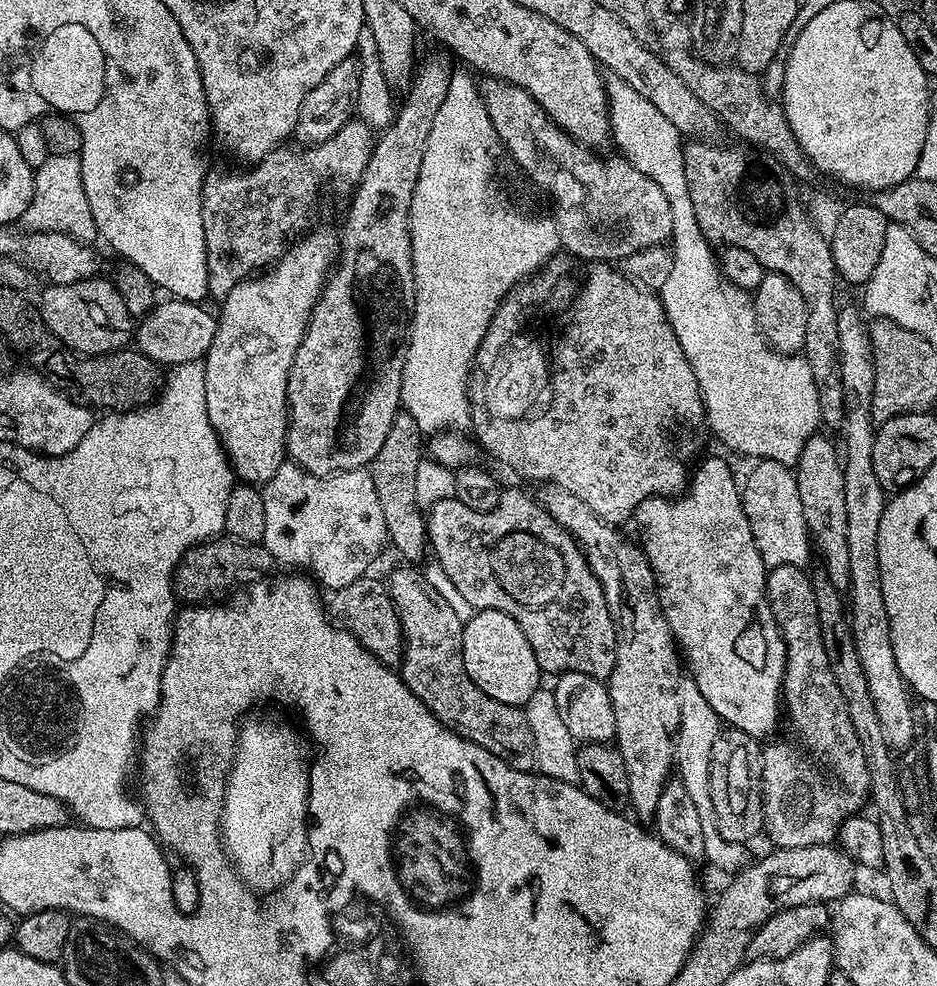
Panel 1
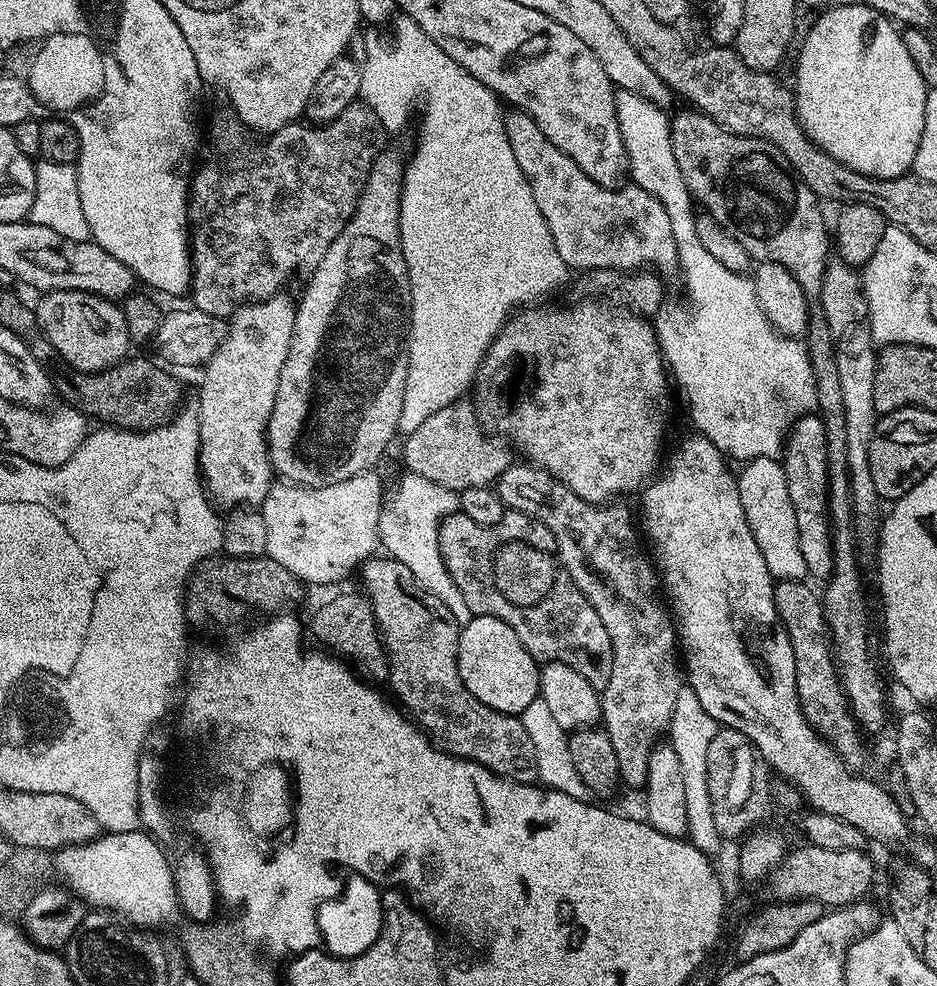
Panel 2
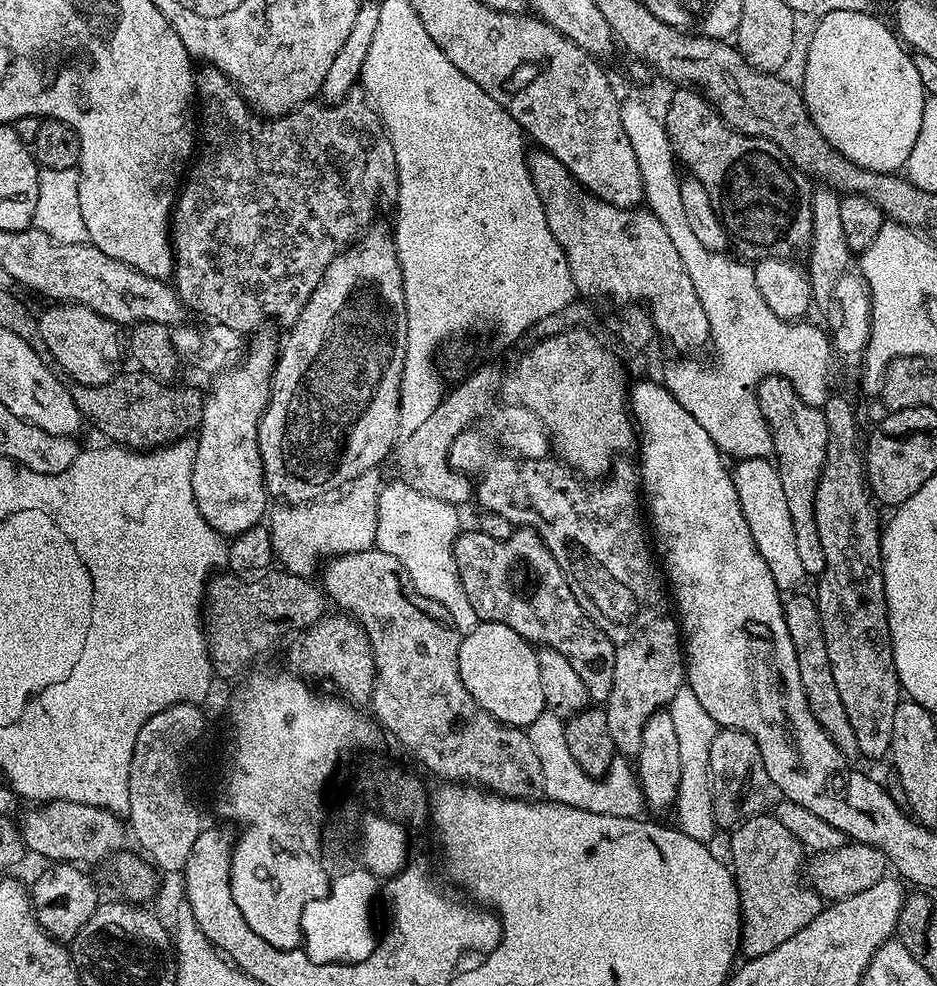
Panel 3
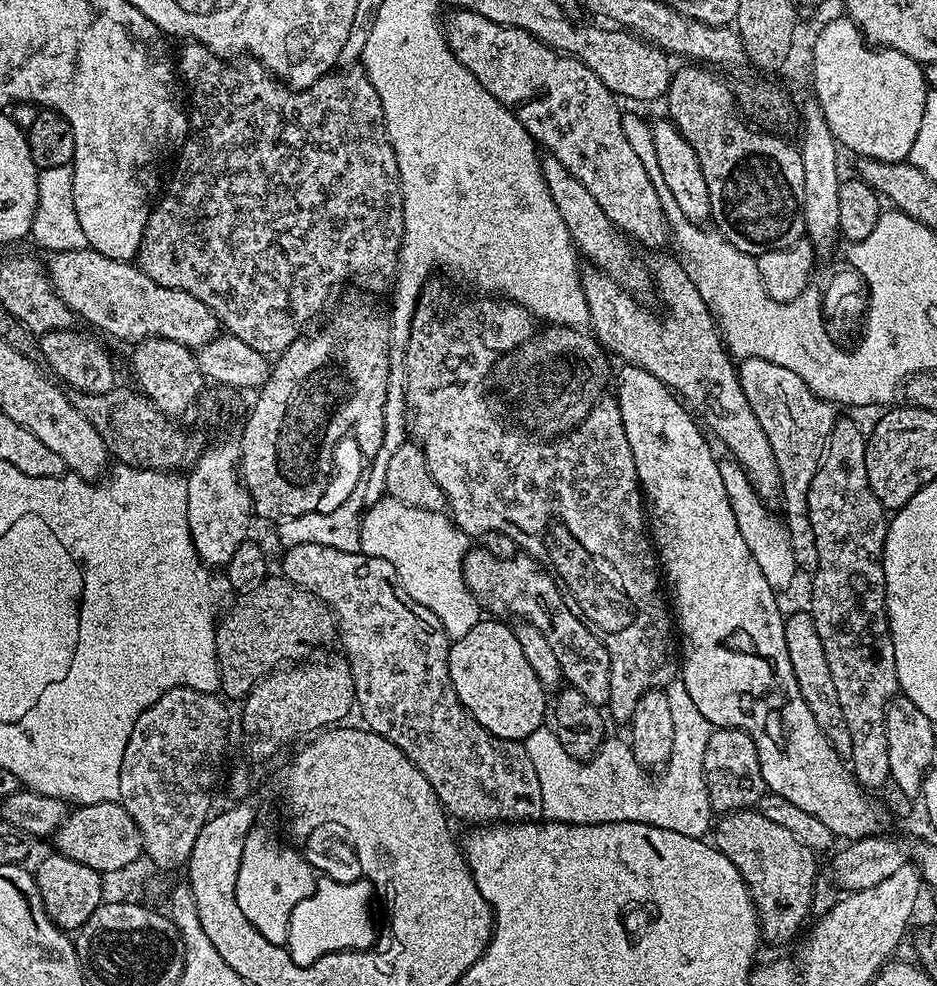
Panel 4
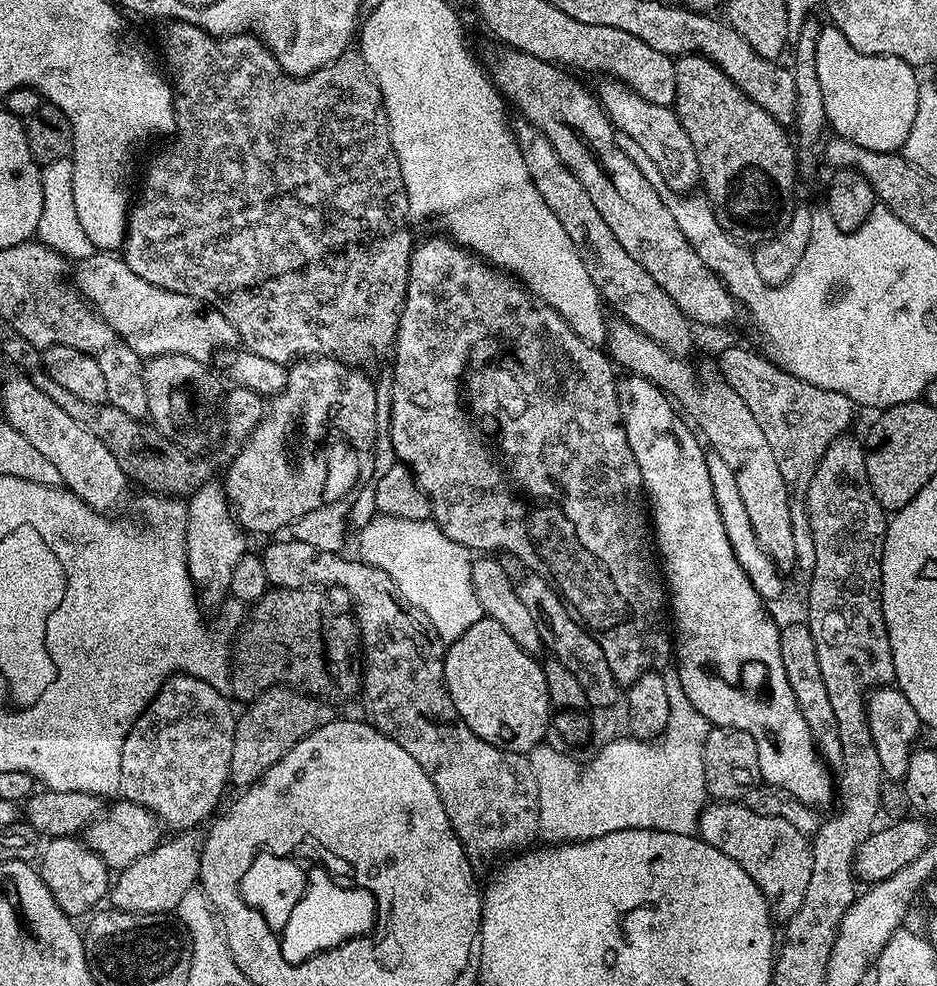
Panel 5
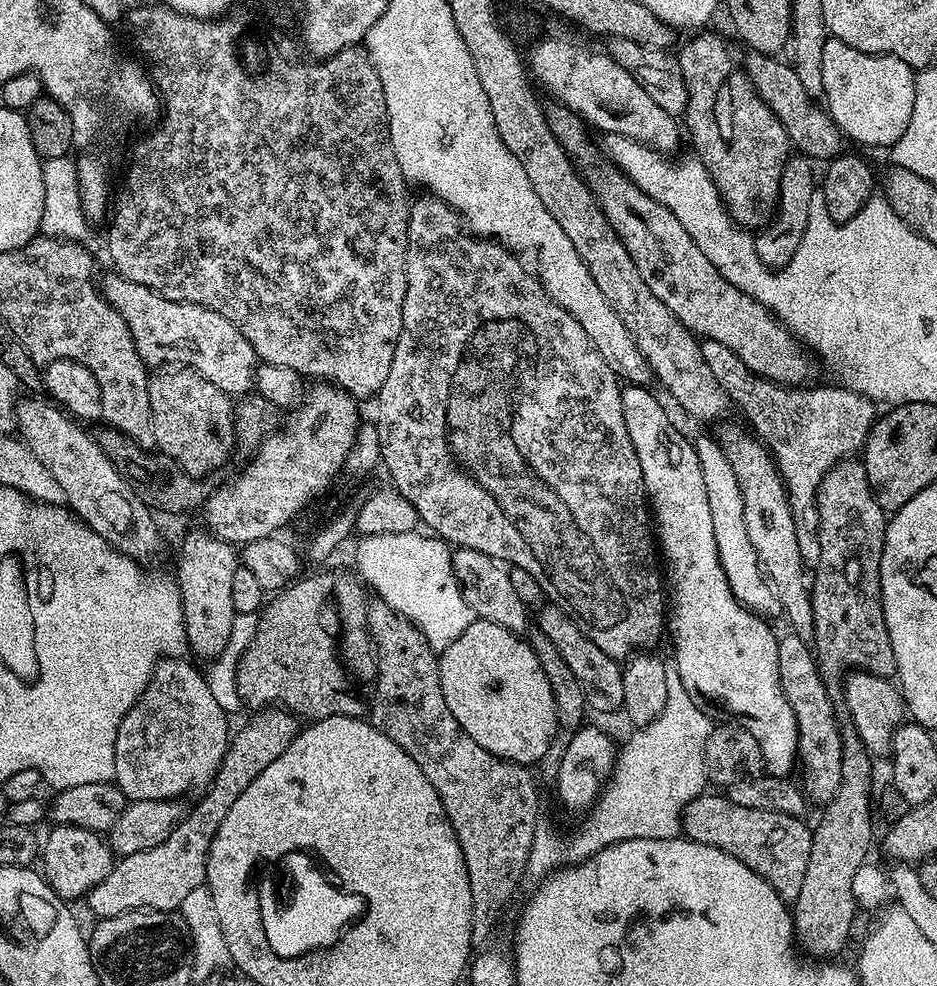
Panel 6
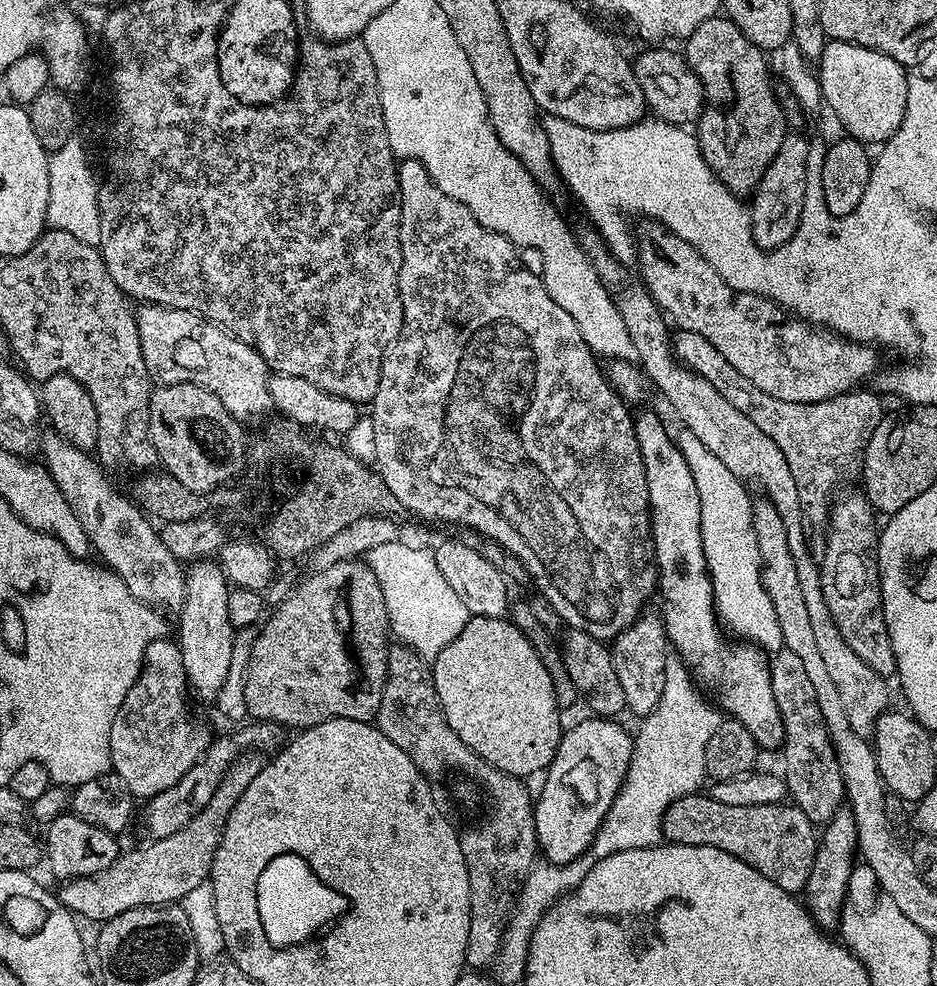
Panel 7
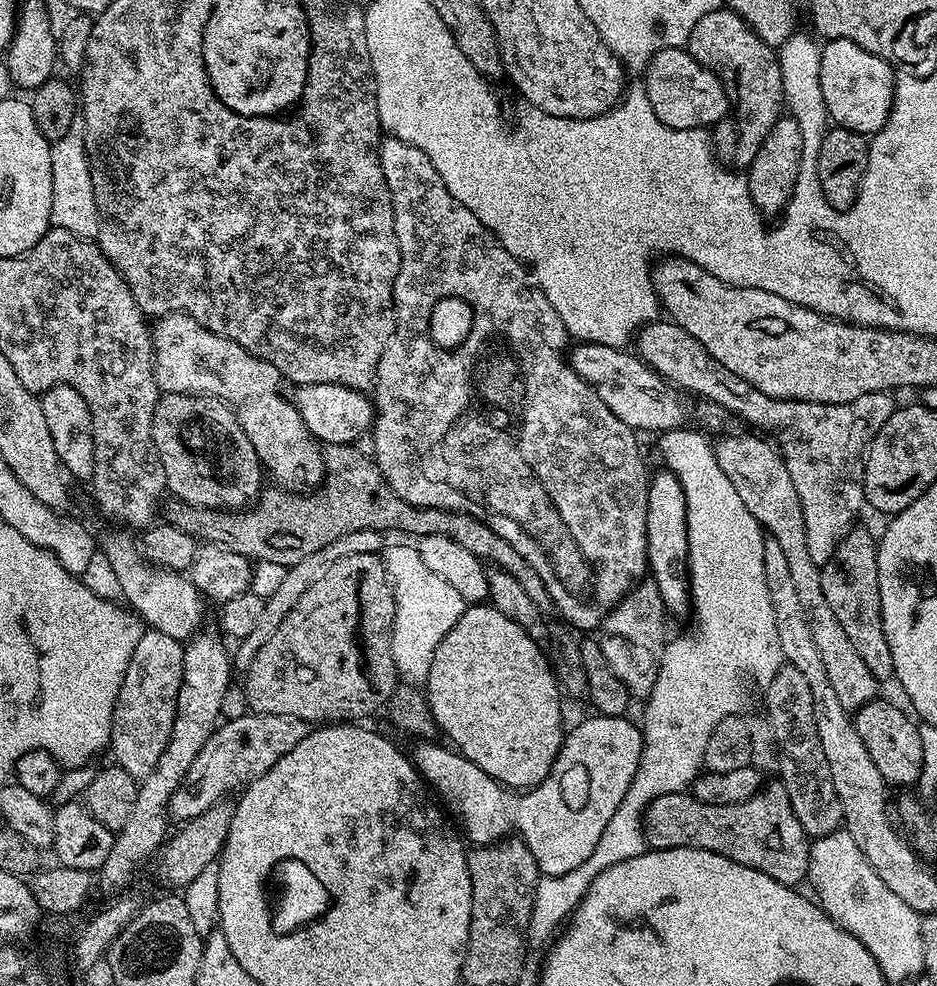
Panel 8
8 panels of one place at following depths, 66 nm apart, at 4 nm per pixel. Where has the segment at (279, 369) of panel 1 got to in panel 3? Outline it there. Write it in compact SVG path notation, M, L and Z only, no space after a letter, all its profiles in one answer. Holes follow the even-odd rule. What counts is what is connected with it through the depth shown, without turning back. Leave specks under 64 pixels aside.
M268 330L257 331L247 341L239 363L213 379L216 381L212 393L205 395L204 409L200 411L200 436L195 437L196 456L192 459L194 498L202 518L225 538L250 530L269 511L270 497L264 486L264 467L258 450L258 426L268 405L277 355L278 340Z

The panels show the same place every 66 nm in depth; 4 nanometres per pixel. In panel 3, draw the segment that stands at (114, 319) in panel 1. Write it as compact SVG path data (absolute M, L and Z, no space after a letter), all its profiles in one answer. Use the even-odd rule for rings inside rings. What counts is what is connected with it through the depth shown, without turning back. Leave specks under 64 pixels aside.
M56 302L48 307L52 308L39 313L38 323L44 343L43 351L51 357L54 364L56 359L55 367L61 373L64 371L63 375L69 381L86 386L105 384L116 377L121 371L120 359L126 356L121 325L81 304Z

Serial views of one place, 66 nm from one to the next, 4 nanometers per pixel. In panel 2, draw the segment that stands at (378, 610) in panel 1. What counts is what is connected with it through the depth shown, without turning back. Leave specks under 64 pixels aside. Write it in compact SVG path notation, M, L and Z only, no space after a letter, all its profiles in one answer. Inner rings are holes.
M344 592L341 596L326 601L317 610L316 617L312 620L312 632L317 640L315 643L347 658L365 677L373 676L374 679L384 682L388 678L388 658L380 627L376 625L376 615L367 595L357 592Z

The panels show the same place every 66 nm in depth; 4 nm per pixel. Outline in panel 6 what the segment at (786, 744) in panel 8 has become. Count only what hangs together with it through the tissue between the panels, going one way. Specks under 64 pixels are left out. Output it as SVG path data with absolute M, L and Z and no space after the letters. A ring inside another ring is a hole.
M781 635L778 639L778 672L782 690L794 710L798 726L798 760L802 768L804 764L804 772L808 775L807 795L812 795L820 806L827 806L836 797L836 791L842 782L842 727L836 721L836 708L828 697L830 688L820 675L815 651L810 647L809 641L801 636L787 635Z

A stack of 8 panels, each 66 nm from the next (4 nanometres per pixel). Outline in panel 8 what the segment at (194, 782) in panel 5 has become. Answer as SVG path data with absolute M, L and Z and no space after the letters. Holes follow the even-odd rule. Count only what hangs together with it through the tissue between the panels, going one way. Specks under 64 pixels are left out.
M148 630L138 646L134 646L134 654L114 706L110 753L116 759L113 761L137 782L145 780L150 770L158 766L158 758L162 758L162 750L166 750L176 717L183 669L184 644L170 638L170 634Z

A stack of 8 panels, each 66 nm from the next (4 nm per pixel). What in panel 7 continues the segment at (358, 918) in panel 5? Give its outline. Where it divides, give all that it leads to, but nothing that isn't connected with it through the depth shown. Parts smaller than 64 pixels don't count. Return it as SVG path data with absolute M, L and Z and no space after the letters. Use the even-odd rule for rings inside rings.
M282 854L267 863L255 888L258 916L272 945L288 948L313 939L347 912L349 902L339 889L318 878L312 867L300 855Z

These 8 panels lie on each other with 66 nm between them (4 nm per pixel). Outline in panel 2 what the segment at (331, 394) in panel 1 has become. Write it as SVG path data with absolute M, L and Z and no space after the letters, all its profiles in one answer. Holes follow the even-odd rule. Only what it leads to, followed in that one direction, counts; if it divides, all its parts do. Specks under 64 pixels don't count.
M388 150L378 153L350 222L346 222L342 234L338 234L338 238L330 242L322 262L318 262L318 266L312 269L307 277L309 280L304 288L304 297L296 304L296 322L290 342L290 354L286 354L286 366L282 366L282 378L278 378L278 394L274 398L274 410L268 423L268 453L272 471L281 481L303 484L305 488L320 488L323 484L333 484L342 482L346 478L354 478L354 474L375 469L376 463L383 458L384 451L391 446L392 439L400 432L402 402L408 373L408 321L410 319L410 278L406 270L406 258L402 254L402 238L400 237L400 199L404 189L405 167L405 157L400 157L398 153L388 152Z

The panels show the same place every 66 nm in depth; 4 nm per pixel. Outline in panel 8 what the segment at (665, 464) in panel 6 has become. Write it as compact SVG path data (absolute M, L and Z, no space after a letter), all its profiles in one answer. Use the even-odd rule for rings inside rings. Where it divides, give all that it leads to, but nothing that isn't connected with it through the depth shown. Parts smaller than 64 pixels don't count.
M660 470L648 482L646 506L646 546L648 547L648 572L650 579L662 594L665 613L669 617L689 615L692 594L688 579L688 519L686 494L673 472Z

